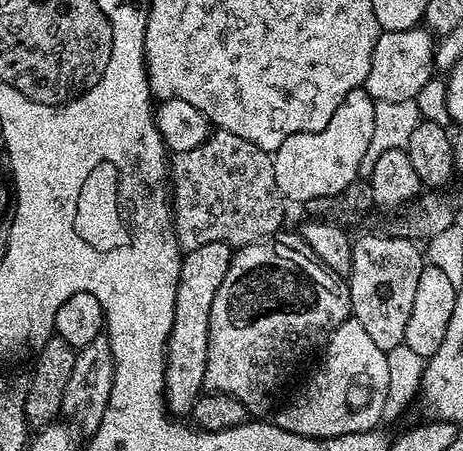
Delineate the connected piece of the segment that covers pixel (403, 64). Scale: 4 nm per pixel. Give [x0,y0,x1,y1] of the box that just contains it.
[365,28,436,103]

